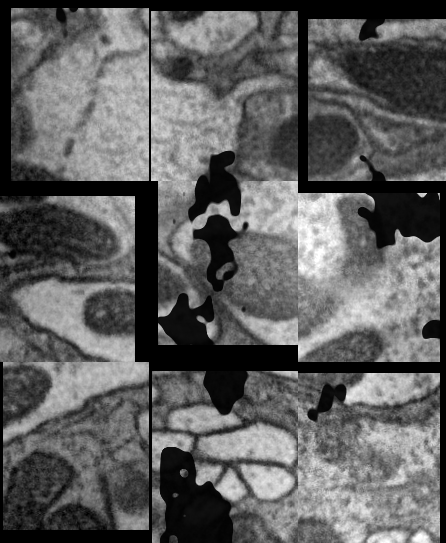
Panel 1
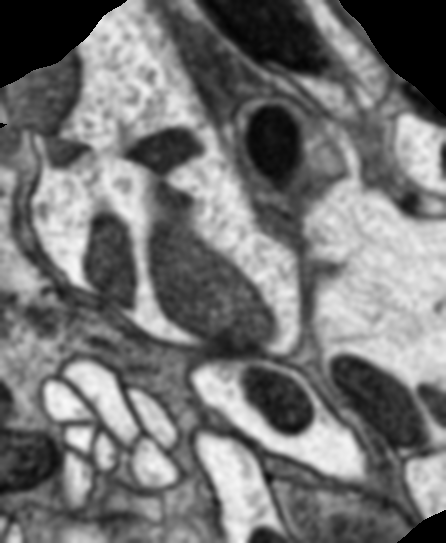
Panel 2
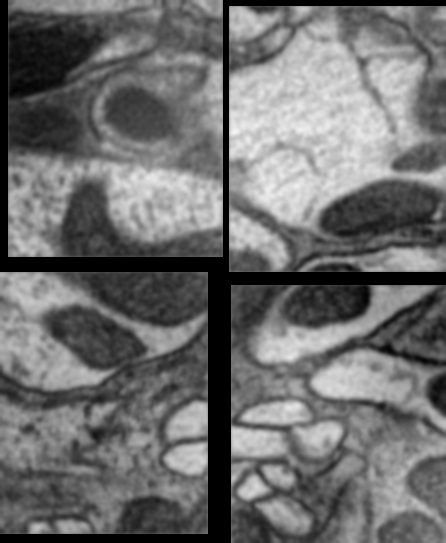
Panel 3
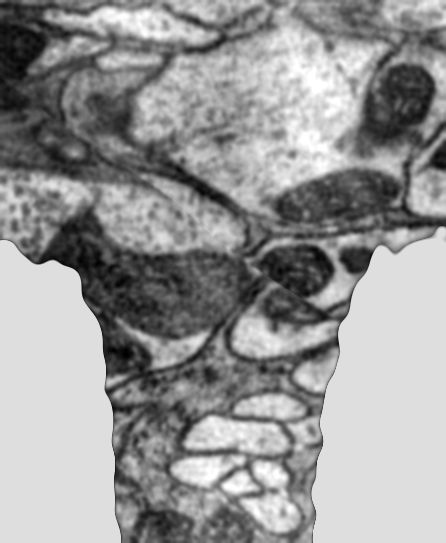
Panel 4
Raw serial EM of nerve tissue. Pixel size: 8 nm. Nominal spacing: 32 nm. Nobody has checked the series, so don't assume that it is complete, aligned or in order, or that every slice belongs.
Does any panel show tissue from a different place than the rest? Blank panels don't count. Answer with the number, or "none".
none

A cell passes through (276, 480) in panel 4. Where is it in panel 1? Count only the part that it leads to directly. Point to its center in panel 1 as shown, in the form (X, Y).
(203, 474)

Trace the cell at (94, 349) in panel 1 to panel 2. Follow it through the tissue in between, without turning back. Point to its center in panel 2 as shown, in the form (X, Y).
(268, 403)

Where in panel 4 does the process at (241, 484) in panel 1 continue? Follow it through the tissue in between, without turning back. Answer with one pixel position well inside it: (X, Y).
(240, 483)

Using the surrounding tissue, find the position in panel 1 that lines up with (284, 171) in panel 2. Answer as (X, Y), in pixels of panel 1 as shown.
(282, 148)

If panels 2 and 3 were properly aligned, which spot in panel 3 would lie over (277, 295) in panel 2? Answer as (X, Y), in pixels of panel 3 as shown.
(238, 235)

